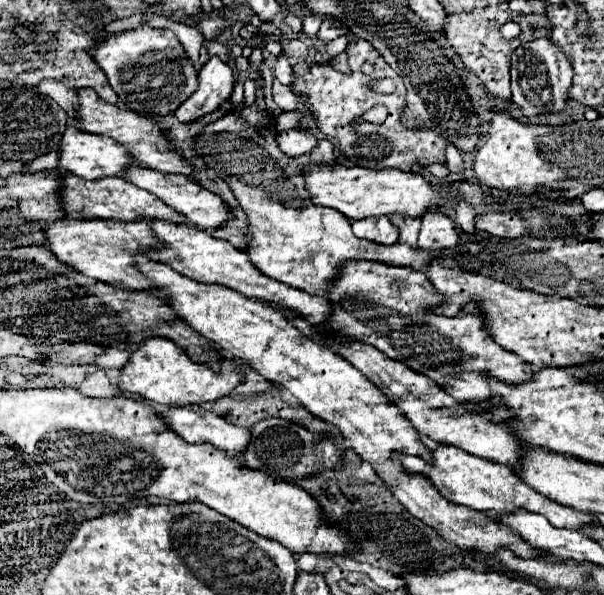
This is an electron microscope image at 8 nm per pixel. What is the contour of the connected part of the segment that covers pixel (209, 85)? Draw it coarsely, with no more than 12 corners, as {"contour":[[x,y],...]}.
{"contour":[[210,61],[200,85],[174,117],[192,123],[230,99],[234,71]]}

